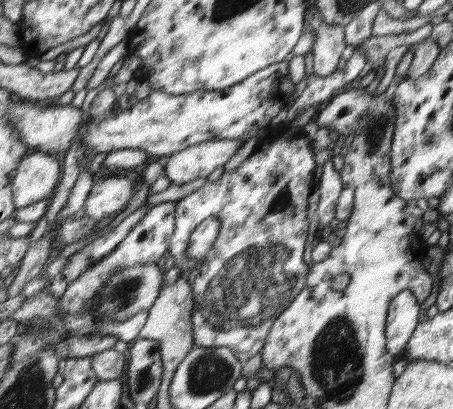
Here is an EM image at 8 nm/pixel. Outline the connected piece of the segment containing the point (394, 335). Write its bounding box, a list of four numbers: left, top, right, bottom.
[388,290,420,355]

